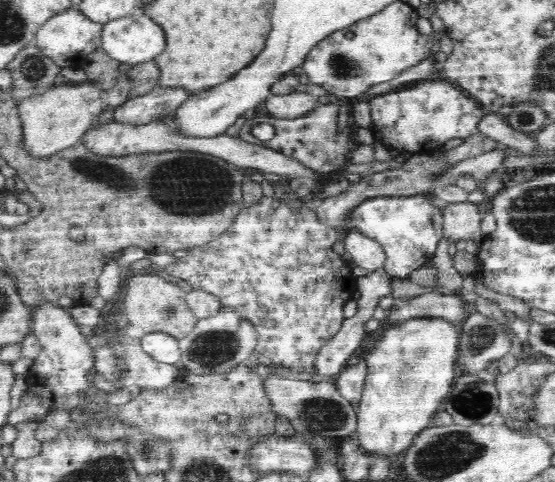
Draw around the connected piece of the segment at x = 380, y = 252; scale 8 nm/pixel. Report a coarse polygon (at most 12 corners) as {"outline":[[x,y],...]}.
{"outline":[[350,228],[344,247],[368,272],[384,267],[383,246]]}

